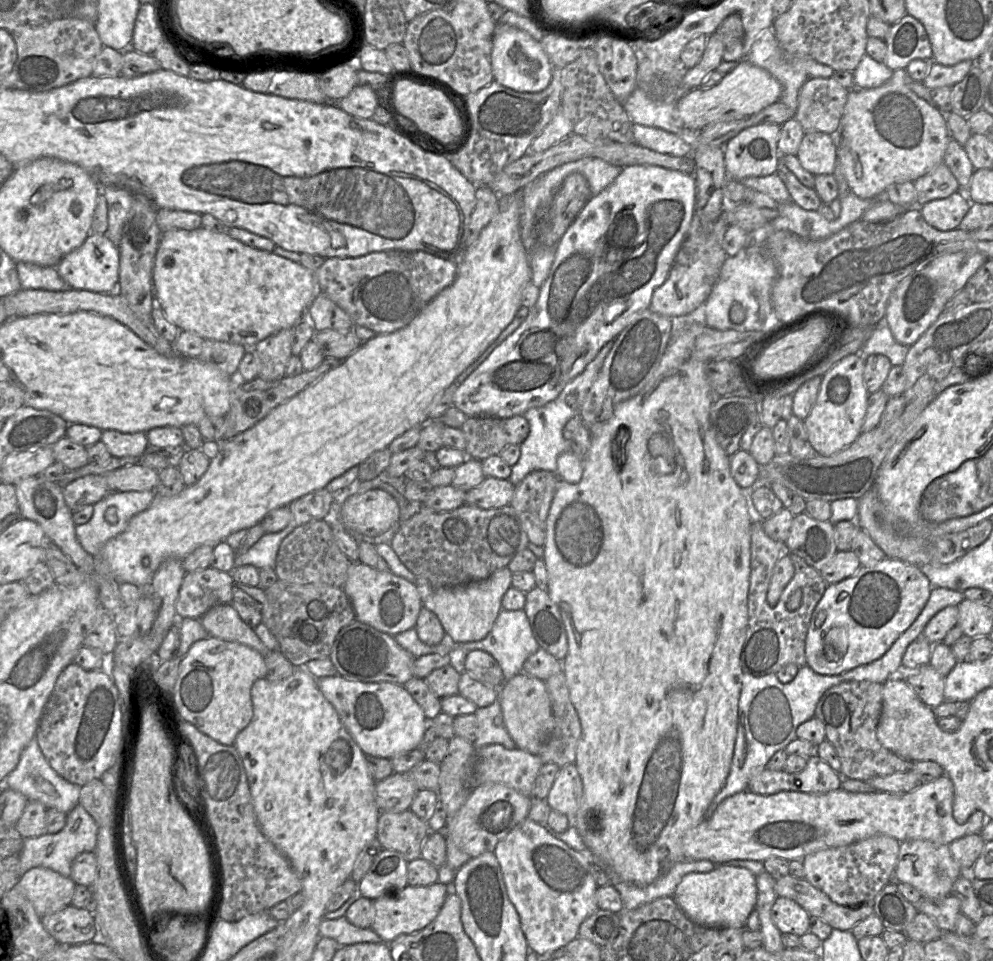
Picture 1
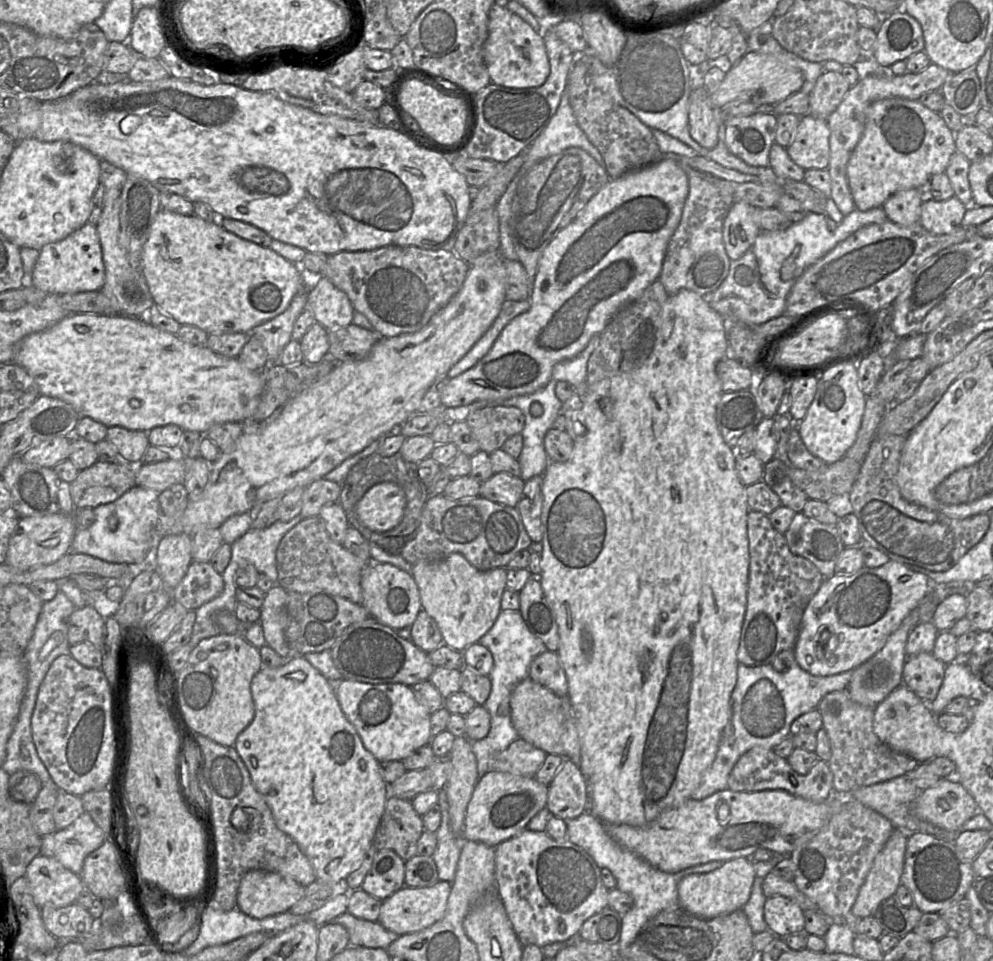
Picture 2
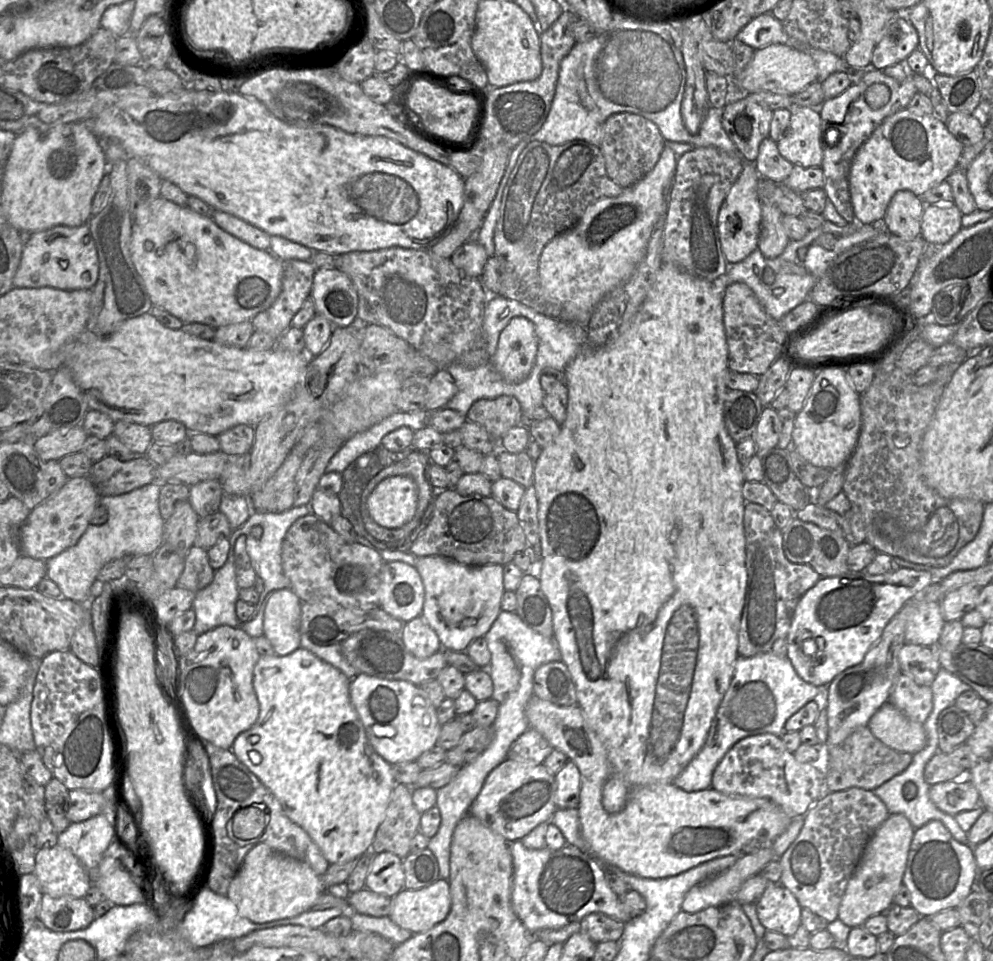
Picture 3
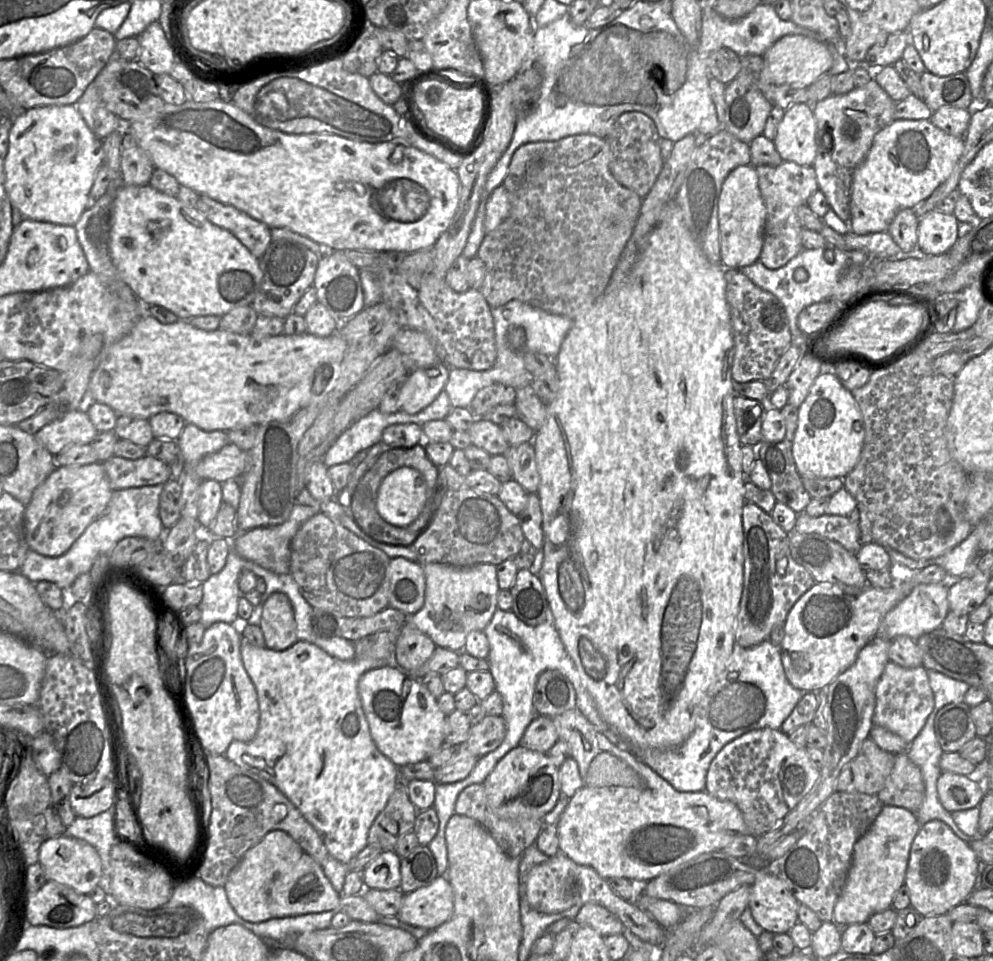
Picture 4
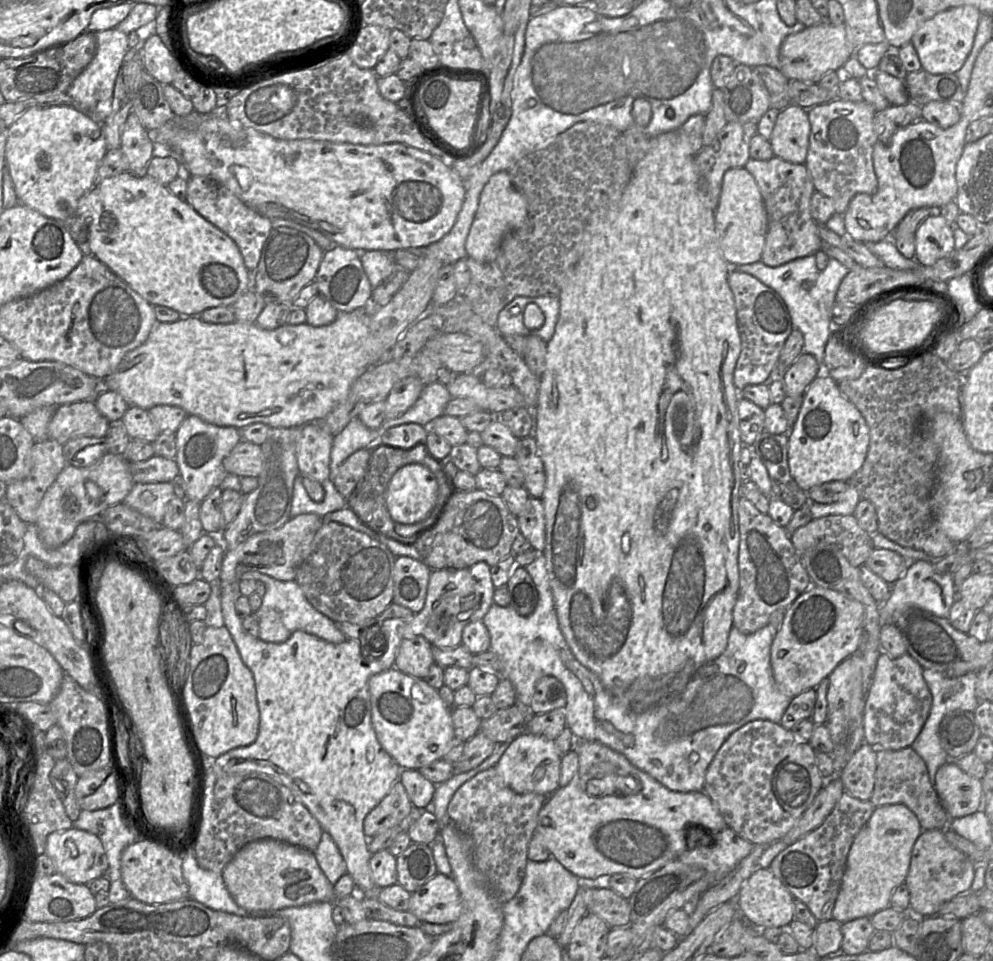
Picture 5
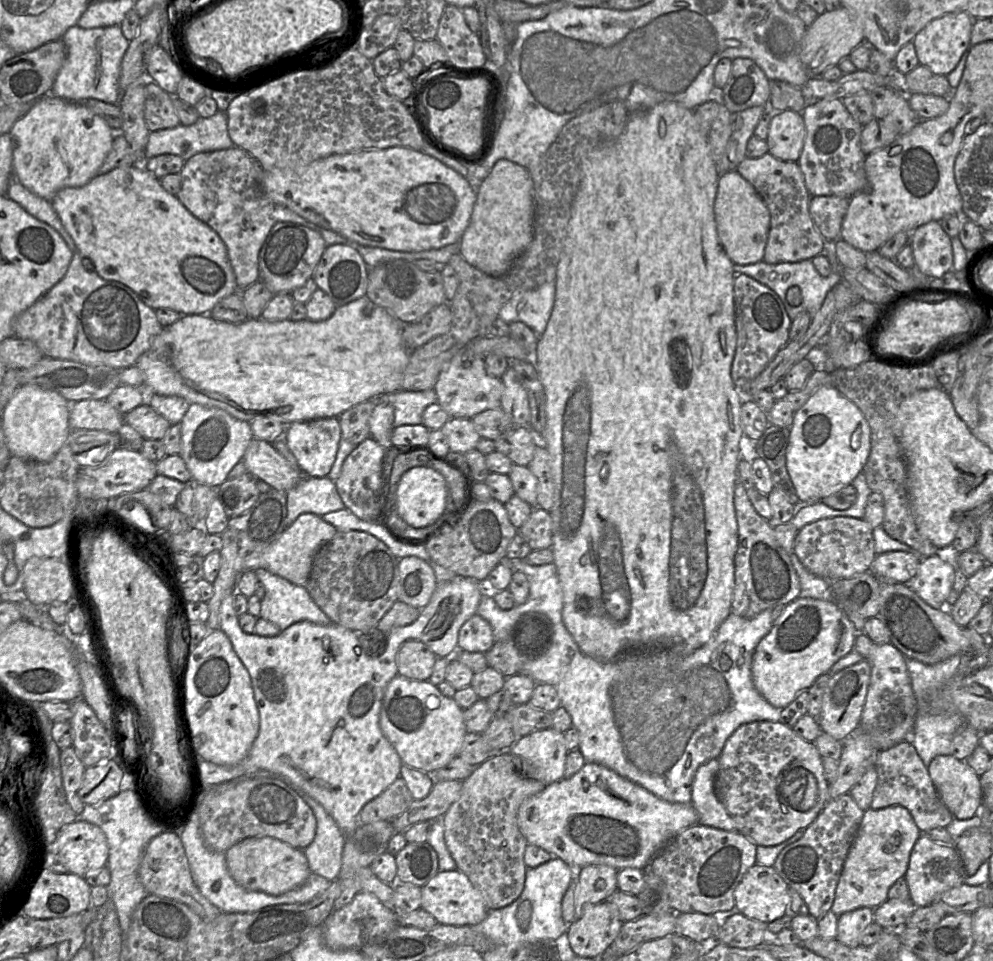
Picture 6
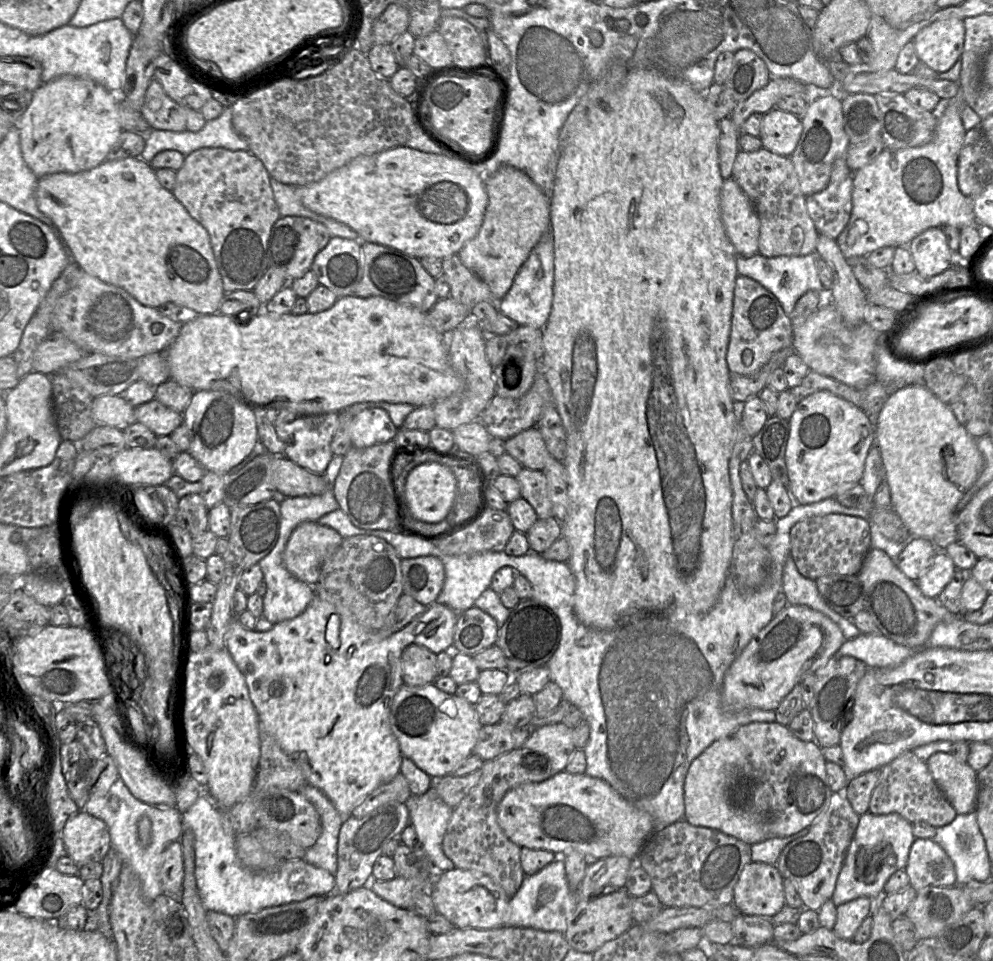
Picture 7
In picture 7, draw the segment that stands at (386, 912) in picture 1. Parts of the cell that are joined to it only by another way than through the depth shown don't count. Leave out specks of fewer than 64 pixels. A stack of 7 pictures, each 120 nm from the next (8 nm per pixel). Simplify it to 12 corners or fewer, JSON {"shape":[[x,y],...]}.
{"shape":[[456,867],[429,893],[456,928],[504,926],[511,898],[492,878]]}

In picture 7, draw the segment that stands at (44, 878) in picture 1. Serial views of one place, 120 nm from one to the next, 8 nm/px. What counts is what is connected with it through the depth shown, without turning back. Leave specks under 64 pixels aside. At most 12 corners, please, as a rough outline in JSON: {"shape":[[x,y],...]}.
{"shape":[[83,810],[62,839],[79,868],[111,848],[106,823]]}

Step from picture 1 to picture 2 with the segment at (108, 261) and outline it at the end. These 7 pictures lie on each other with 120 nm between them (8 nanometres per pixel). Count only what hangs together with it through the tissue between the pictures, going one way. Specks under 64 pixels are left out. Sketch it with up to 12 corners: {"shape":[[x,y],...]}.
{"shape":[[90,222],[39,250],[29,284],[99,291],[102,248]]}

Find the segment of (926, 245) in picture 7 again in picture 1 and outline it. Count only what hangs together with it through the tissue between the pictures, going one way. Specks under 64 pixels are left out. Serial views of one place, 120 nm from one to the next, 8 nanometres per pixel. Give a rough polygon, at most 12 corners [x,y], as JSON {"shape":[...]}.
{"shape":[[958,192],[919,206],[939,231],[958,229],[970,203]]}

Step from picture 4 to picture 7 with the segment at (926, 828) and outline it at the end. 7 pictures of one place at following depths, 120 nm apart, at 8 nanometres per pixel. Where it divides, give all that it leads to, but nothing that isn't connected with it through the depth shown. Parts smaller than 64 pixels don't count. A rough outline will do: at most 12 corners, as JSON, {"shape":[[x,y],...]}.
{"shape":[[914,840],[905,871],[916,892],[957,884],[951,858]]}

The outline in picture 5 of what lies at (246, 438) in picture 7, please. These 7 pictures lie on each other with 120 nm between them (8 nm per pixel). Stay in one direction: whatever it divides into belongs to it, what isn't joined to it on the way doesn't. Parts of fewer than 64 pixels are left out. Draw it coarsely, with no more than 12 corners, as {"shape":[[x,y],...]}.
{"shape":[[187,415],[175,460],[187,499],[220,487],[241,430]]}

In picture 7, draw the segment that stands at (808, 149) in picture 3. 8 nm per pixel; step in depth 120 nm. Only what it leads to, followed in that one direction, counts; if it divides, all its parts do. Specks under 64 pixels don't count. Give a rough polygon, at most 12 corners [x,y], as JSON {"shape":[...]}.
{"shape":[[773,108],[759,138],[765,149],[791,157],[802,130],[796,115]]}

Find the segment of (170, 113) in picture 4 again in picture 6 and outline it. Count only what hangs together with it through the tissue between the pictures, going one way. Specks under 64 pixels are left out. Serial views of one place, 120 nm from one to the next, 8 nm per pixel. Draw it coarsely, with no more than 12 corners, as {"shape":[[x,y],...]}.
{"shape":[[407,147],[263,171],[262,189],[356,244],[459,241],[467,178]]}

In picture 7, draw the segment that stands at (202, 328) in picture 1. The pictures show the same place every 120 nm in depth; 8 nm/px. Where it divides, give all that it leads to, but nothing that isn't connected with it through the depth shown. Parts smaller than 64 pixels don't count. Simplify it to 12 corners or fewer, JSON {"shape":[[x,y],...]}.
{"shape":[[140,157],[38,179],[87,274],[218,313],[209,234]]}

